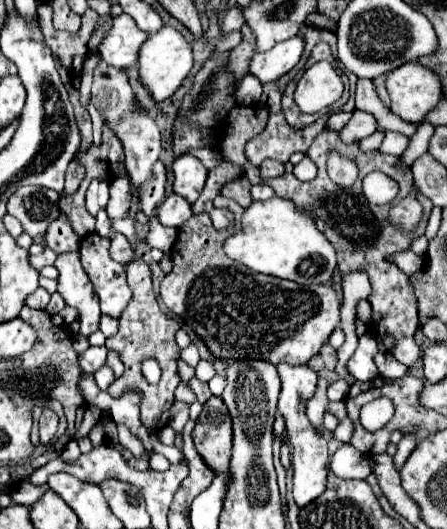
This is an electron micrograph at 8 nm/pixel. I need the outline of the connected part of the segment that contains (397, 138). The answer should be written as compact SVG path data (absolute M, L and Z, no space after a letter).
M378 127L378 131L382 131L384 133L384 141L382 141L382 145L378 147L382 153L392 153L392 155L396 155L396 157L400 157L402 155L402 149L406 149L408 147L408 137L404 137L402 133L394 133L394 131L386 131L386 129L380 129Z

